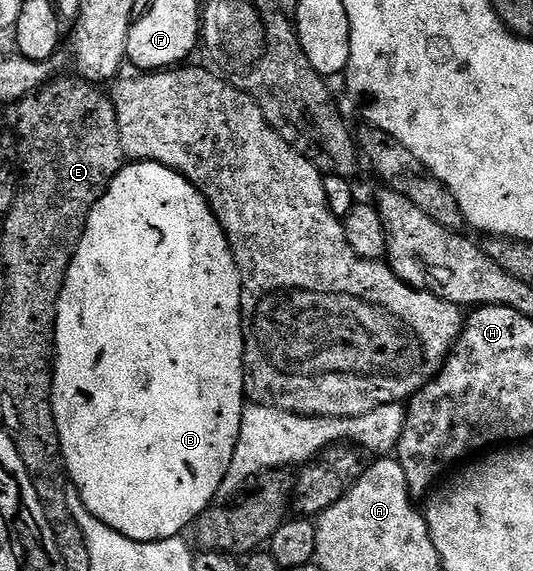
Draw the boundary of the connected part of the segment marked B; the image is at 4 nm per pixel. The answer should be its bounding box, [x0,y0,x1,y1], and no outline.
[52,162,247,542]

